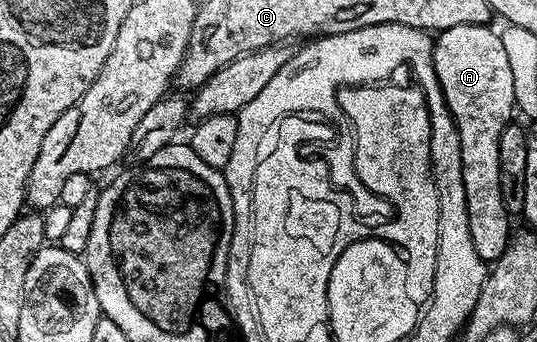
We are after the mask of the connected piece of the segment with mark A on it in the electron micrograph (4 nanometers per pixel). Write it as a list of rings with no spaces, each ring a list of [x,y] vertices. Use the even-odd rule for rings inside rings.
[[[487,24],[478,26],[454,26],[450,30],[439,33],[432,46],[432,65],[438,78],[438,86],[442,86],[442,94],[446,106],[456,124],[462,154],[462,182],[466,186],[466,214],[470,220],[470,239],[474,242],[474,250],[478,250],[478,258],[486,262],[494,262],[506,250],[510,239],[508,220],[510,213],[502,202],[502,186],[498,182],[498,138],[502,138],[502,130],[513,119],[512,107],[518,104],[514,94],[514,74],[510,70],[510,58],[506,54],[506,46],[502,46],[500,32]]]

